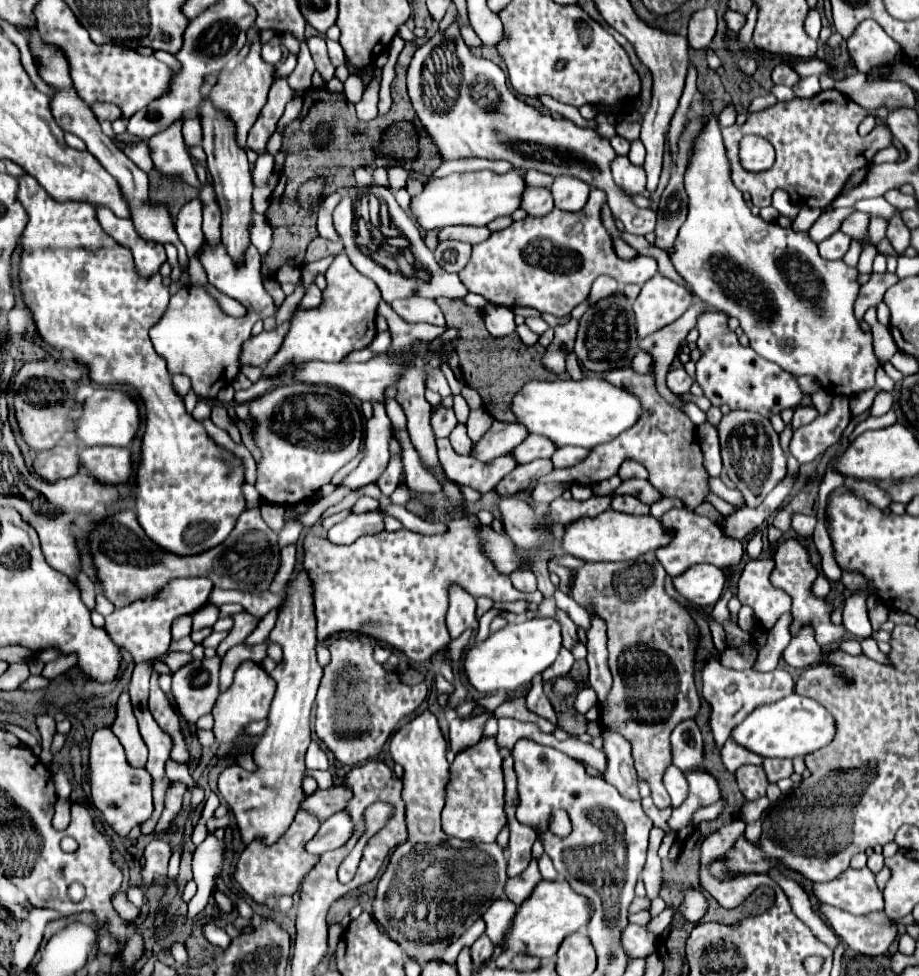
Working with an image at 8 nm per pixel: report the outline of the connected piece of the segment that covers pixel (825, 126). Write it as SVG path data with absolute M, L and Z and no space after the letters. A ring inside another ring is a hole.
M820 91L810 99L794 99L794 101L778 101L772 107L766 107L758 113L748 115L744 125L722 127L722 139L726 147L726 157L730 161L732 183L742 191L752 195L752 203L756 207L768 207L774 189L784 189L790 193L794 205L802 207L818 207L826 209L842 191L850 175L858 169L874 165L874 155L892 145L892 133L886 121L880 121L874 131L866 137L858 135L858 123L867 115L887 118L889 111L880 107L868 111L854 101L848 101L840 91ZM744 135L760 135L772 143L776 149L776 163L764 173L746 173L740 167L740 139Z

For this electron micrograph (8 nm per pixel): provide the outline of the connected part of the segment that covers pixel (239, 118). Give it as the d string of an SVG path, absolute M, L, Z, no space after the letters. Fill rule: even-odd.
M254 41L252 47L250 47L250 53L234 67L234 69L224 69L220 75L218 75L218 81L216 85L212 87L212 103L216 103L216 107L224 107L224 111L228 111L228 115L232 115L236 119L236 127L238 127L238 139L240 139L240 145L244 147L244 139L250 131L250 127L254 125L260 109L264 107L266 103L266 95L268 95L268 89L274 81L274 71L276 67L266 63L260 55L260 43Z

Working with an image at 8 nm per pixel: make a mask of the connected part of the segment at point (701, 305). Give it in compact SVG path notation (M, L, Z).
M694 295L693 304L680 319L676 319L676 323L670 323L668 327L662 327L660 331L656 331L656 333L652 333L652 335L648 335L646 339L640 341L640 349L652 353L652 359L656 361L656 388L658 389L658 393L673 407L676 407L674 401L676 401L677 396L670 390L659 389L665 386L668 367L670 367L672 361L676 359L676 353L678 353L680 343L686 339L688 331L696 327L698 317L700 317L704 311L718 311L718 309L710 307L708 303L704 303L704 301Z

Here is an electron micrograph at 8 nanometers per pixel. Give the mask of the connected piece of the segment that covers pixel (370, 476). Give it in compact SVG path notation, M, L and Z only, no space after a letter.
M374 405L374 417L366 421L366 435L364 435L364 461L344 479L350 487L364 487L368 483L378 481L378 477L388 467L388 447L392 441L392 421L386 415L384 407Z

